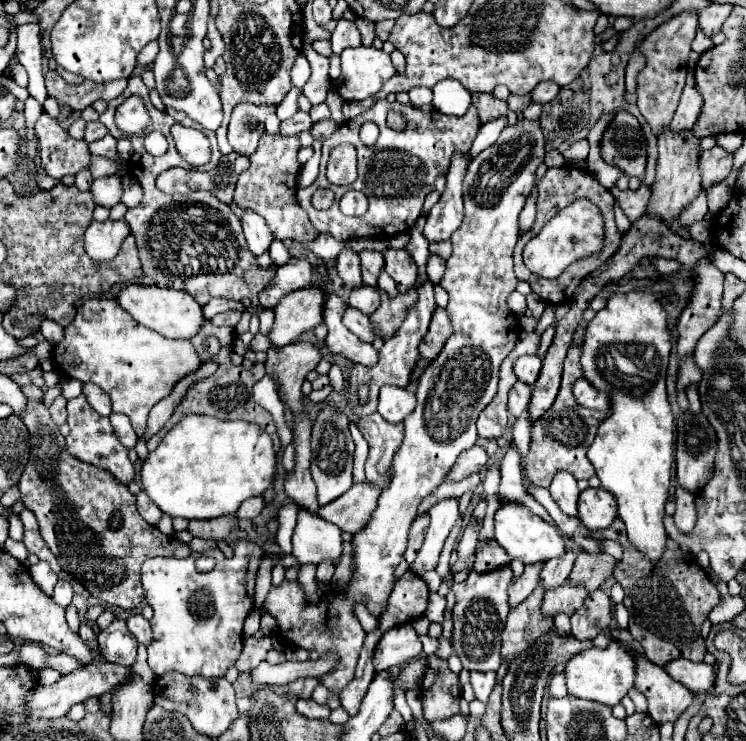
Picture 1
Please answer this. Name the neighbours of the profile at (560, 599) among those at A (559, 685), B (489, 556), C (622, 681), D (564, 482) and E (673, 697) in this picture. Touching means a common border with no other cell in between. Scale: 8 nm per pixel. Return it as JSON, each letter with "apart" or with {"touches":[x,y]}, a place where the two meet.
{"A":"apart","B":"apart","C":"apart","D":"apart","E":"apart"}

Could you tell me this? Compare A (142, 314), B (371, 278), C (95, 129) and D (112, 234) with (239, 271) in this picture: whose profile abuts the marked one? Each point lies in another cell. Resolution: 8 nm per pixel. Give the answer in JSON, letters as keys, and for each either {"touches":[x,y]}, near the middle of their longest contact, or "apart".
{"A":{"touches":[182,290]},"B":"apart","C":{"touches":[104,125]},"D":{"touches":[128,224]}}

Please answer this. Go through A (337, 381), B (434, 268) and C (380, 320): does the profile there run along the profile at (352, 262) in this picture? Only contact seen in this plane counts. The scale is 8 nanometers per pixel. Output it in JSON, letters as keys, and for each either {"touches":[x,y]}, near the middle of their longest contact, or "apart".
{"A":"apart","B":"apart","C":"apart"}

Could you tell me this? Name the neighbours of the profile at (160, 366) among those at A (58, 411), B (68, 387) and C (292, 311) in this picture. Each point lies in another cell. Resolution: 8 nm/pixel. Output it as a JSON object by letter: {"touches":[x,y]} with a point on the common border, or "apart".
{"A":"apart","B":{"touches":[73,377]},"C":"apart"}

